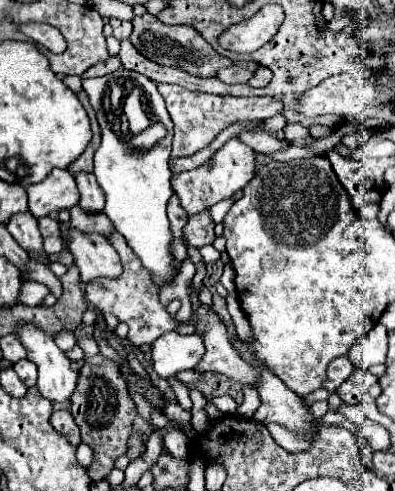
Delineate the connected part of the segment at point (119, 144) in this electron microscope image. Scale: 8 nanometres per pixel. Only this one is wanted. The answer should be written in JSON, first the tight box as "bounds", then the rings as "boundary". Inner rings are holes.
{"bounds":[82,68,176,286],"boundary":[[[120,68],[108,76],[100,78],[88,78],[82,82],[82,88],[90,96],[90,104],[96,110],[98,124],[102,130],[102,142],[94,154],[94,174],[98,178],[98,184],[102,186],[106,194],[106,208],[104,212],[112,220],[114,228],[126,238],[128,246],[136,252],[136,256],[142,260],[142,264],[154,274],[154,282],[158,286],[166,286],[172,282],[176,272],[170,266],[172,254],[170,254],[170,224],[166,218],[166,202],[172,196],[172,186],[170,186],[170,176],[172,172],[168,170],[168,160],[170,160],[170,146],[172,146],[172,120],[168,116],[168,110],[164,106],[164,98],[158,94],[156,82],[146,78],[144,74],[134,74],[132,70]],[[114,78],[130,78],[136,86],[142,86],[144,92],[148,92],[148,98],[152,98],[152,112],[156,118],[164,124],[168,130],[168,136],[154,144],[150,150],[136,150],[132,148],[122,134],[114,132],[112,126],[108,124],[106,112],[104,112],[104,92],[108,84]]]}

